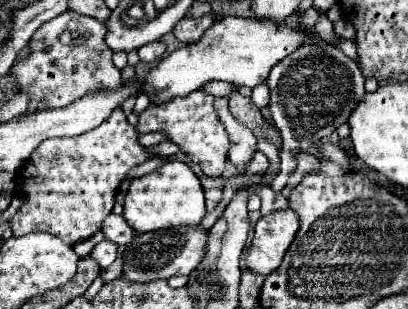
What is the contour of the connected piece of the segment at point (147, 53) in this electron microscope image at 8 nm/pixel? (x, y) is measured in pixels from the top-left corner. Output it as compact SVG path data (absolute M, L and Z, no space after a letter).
M159 41L159 43L147 43L147 45L143 45L139 49L139 57L145 63L153 63L153 61L159 61L165 55L165 49L167 49L167 45L163 41Z

